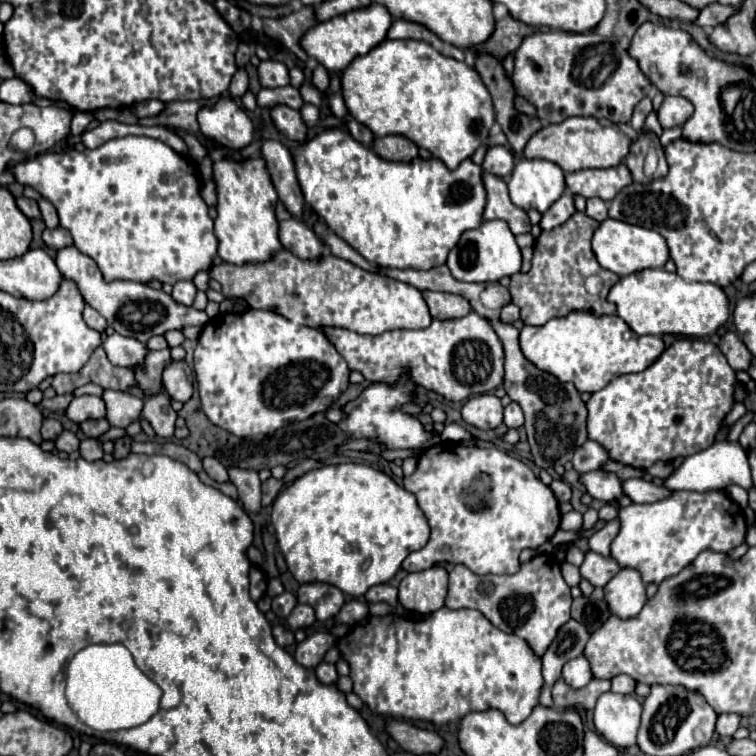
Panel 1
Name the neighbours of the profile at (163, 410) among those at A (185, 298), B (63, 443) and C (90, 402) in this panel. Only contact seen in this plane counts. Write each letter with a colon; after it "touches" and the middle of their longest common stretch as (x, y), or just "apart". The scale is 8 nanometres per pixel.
A: apart
B: apart
C: apart

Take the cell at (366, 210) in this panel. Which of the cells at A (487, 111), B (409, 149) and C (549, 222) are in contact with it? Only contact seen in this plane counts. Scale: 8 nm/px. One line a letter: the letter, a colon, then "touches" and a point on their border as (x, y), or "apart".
A: touches (449, 167)
B: touches (389, 159)
C: apart

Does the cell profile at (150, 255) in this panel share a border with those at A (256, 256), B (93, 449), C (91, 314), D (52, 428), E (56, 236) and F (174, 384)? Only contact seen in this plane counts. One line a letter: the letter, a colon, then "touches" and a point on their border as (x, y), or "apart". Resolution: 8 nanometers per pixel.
A: touches (216, 237)
B: apart
C: apart
D: apart
E: touches (69, 232)
F: apart

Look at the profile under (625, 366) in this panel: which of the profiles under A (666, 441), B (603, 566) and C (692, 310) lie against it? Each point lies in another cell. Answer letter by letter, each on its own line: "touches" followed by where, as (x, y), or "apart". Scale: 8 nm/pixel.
A: touches (630, 372)
B: apart
C: touches (635, 331)

